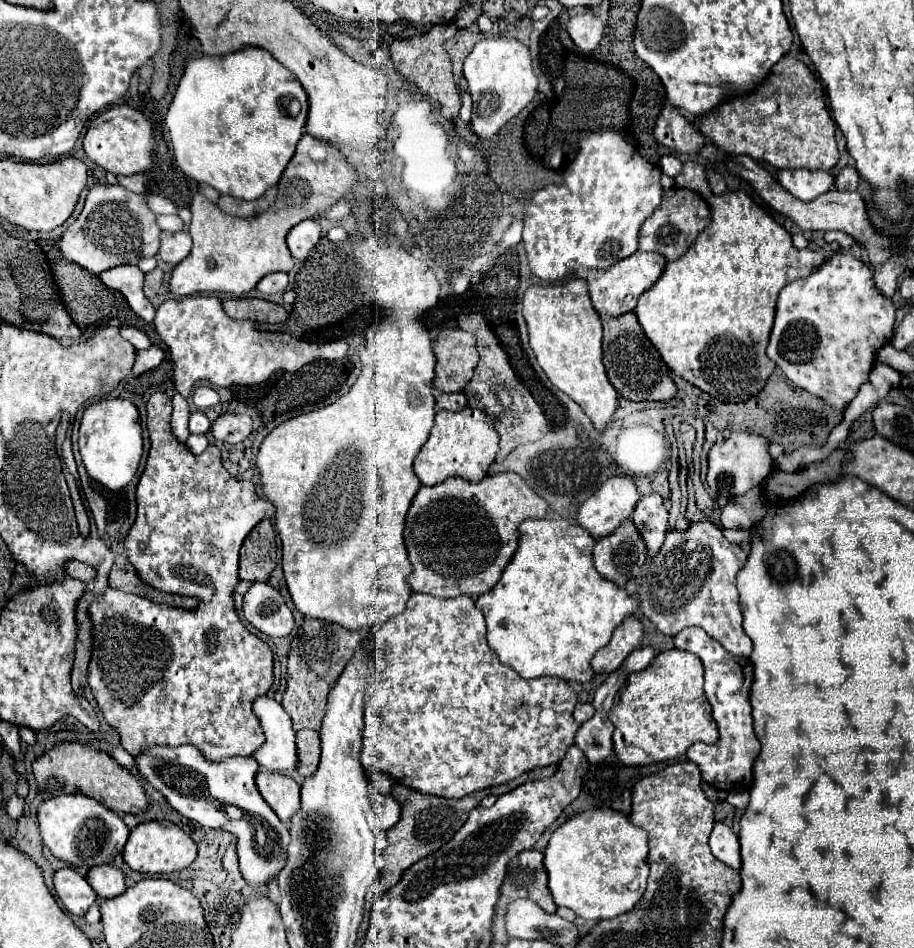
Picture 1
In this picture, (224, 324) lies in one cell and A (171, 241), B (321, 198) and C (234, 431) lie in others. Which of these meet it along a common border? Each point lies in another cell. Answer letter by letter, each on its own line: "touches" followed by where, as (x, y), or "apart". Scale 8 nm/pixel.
A: apart
B: touches (193, 294)
C: apart

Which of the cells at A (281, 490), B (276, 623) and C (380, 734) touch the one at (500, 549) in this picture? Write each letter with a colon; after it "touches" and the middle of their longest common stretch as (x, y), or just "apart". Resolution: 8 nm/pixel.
A: touches (404, 543)
B: apart
C: touches (442, 597)

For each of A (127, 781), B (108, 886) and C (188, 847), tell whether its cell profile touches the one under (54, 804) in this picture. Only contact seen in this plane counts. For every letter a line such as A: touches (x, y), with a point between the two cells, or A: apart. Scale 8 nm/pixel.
A: touches (90, 798)
B: touches (99, 865)
C: touches (126, 841)

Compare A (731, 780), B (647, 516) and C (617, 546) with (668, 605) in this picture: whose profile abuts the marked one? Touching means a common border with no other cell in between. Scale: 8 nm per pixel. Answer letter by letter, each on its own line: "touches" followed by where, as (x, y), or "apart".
A: touches (712, 638)
B: touches (660, 546)
C: touches (641, 571)

